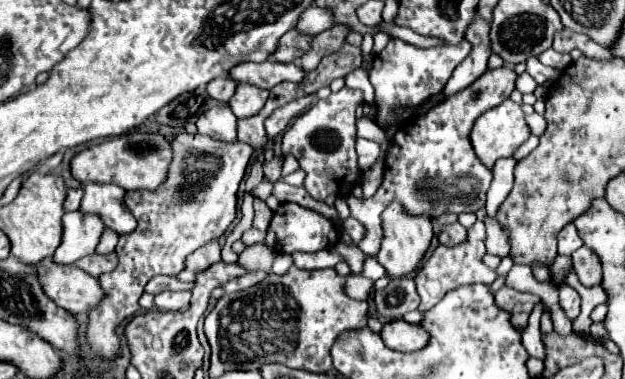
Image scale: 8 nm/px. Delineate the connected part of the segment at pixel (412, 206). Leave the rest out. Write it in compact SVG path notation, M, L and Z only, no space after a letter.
M511 65L485 71L473 85L463 89L463 93L435 105L427 117L419 117L419 121L411 121L411 125L403 123L403 129L395 133L395 141L389 143L383 183L377 193L369 199L357 199L351 193L345 195L351 217L365 227L365 237L357 243L363 253L377 255L383 237L379 215L391 201L399 201L411 215L425 213L433 219L443 213L477 213L485 207L485 193L493 175L475 157L469 143L469 131L481 113L501 105L513 93L515 83L517 73Z

